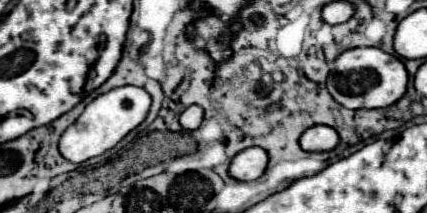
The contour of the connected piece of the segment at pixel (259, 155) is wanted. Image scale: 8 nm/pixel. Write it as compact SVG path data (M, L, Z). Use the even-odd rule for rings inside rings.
M245 148L243 152L239 152L229 168L229 174L235 180L257 180L269 162L269 154L263 148Z

